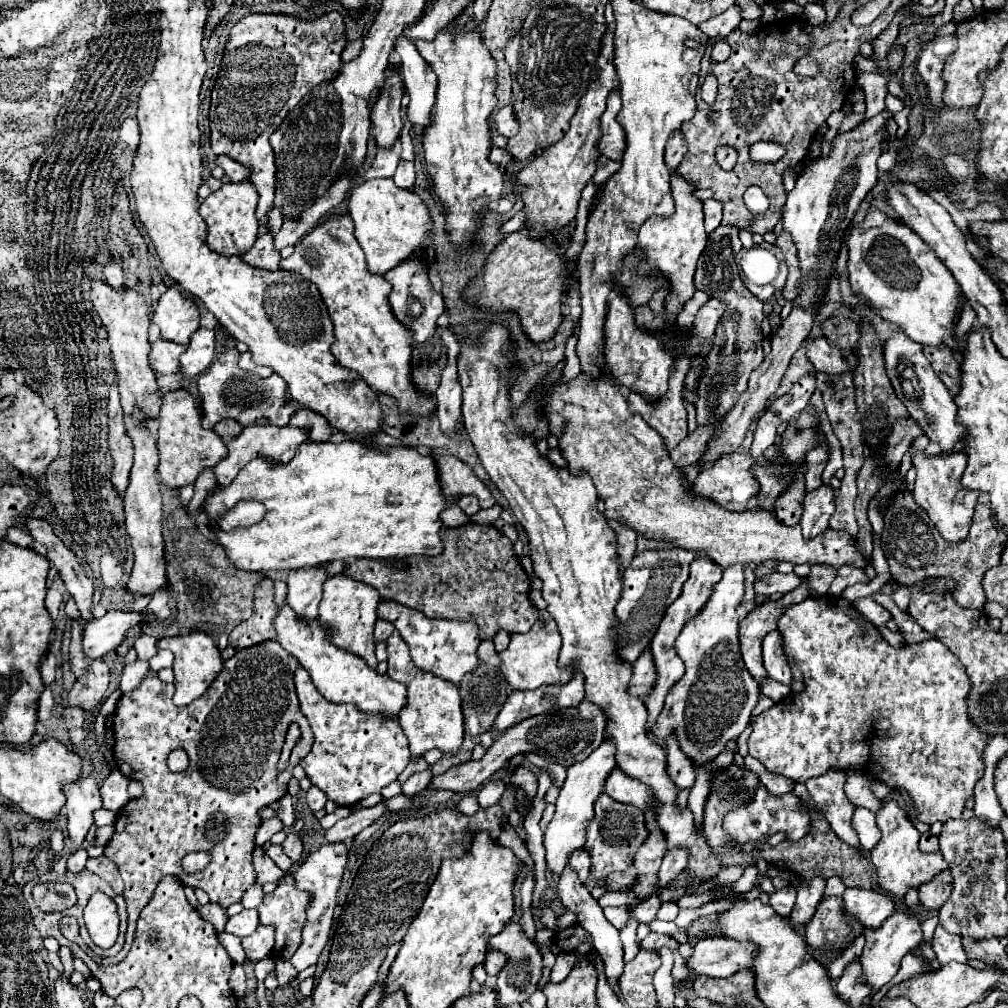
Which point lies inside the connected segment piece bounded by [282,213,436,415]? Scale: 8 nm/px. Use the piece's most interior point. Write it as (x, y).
(367, 339)

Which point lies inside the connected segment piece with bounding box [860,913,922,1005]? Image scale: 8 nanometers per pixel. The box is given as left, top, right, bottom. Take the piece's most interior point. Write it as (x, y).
(885, 947)

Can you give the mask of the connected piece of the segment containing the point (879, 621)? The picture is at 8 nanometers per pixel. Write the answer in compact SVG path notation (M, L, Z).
M868 597L856 599L856 601L854 601L854 607L856 607L870 623L874 623L874 625L878 625L878 627L886 627L886 623L892 619L890 613L888 613L884 607L880 607L878 603L874 603L874 601L868 599Z

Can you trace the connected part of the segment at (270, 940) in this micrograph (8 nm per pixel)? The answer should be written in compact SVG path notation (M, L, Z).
M258 925L252 935L242 939L242 947L244 947L246 957L250 961L264 959L274 947L274 933L276 931L274 931L272 925Z

